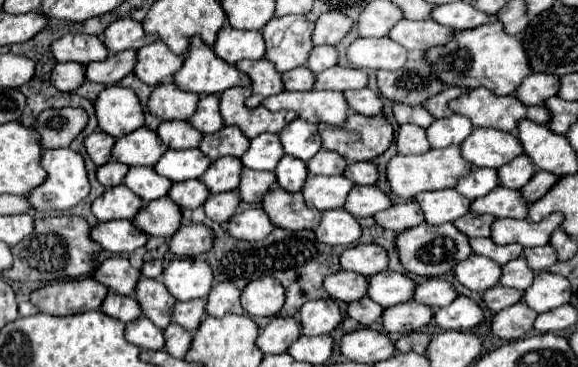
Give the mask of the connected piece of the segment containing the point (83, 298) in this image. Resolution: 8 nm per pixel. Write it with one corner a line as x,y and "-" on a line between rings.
92,277
84,279
66,279
48,283
30,295
30,303
36,305
42,313
54,317
76,315
92,309
100,309
108,289

